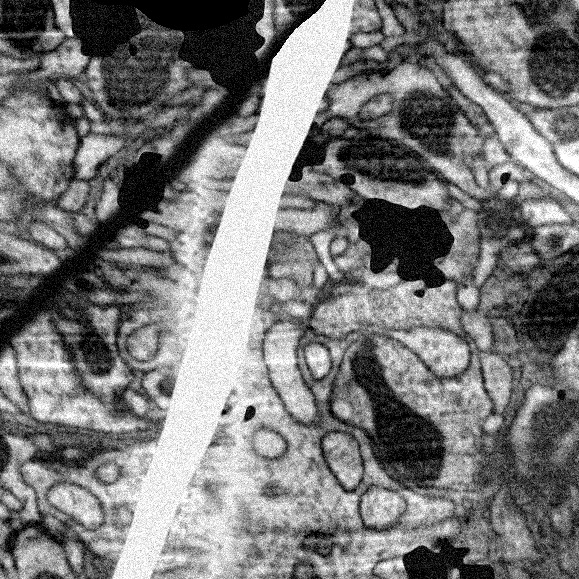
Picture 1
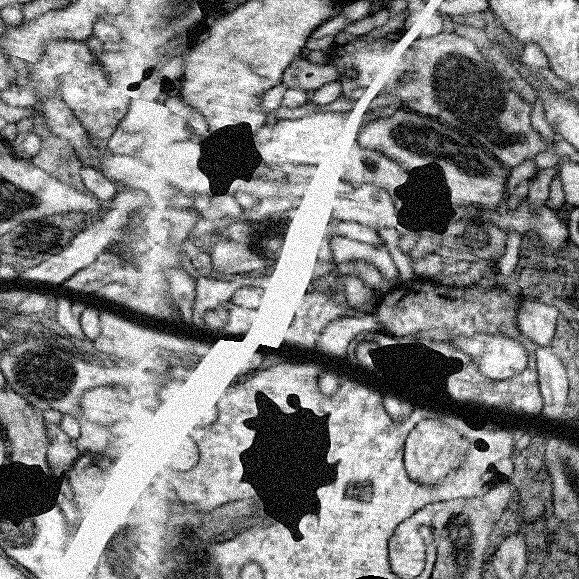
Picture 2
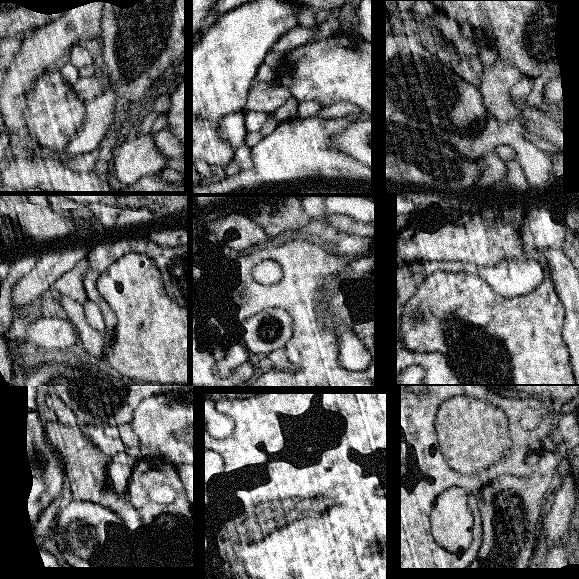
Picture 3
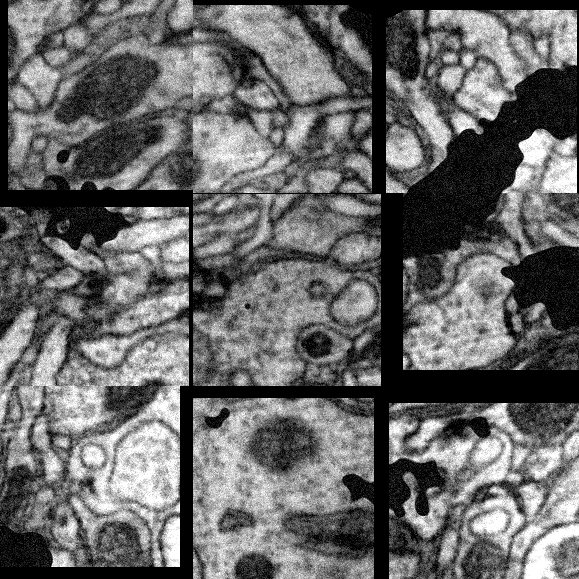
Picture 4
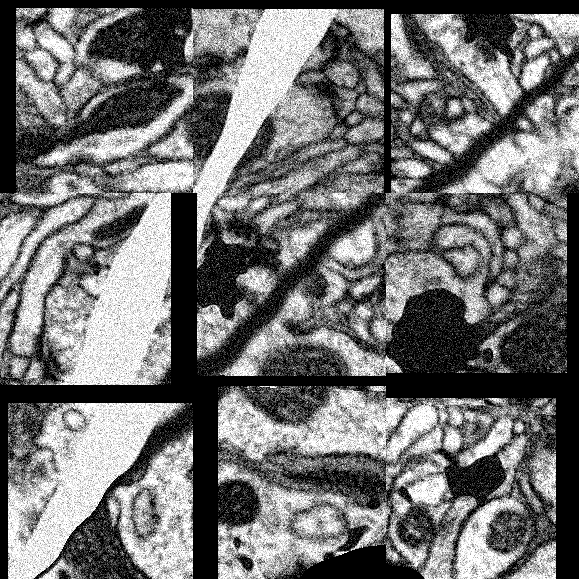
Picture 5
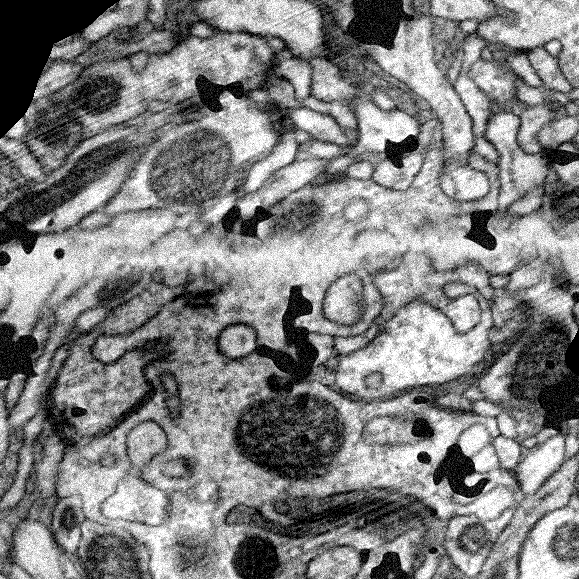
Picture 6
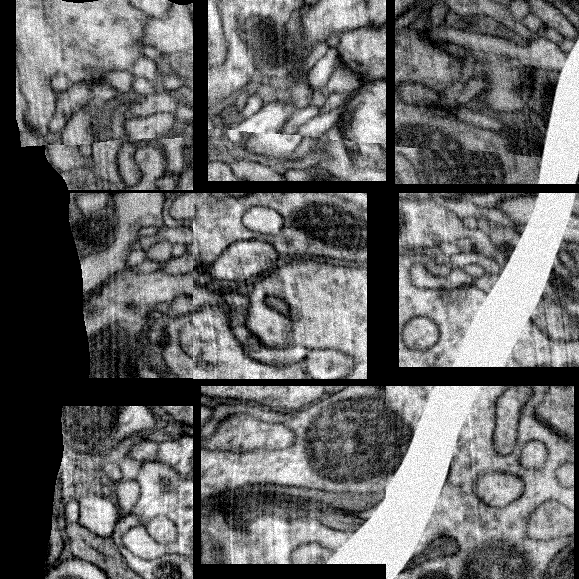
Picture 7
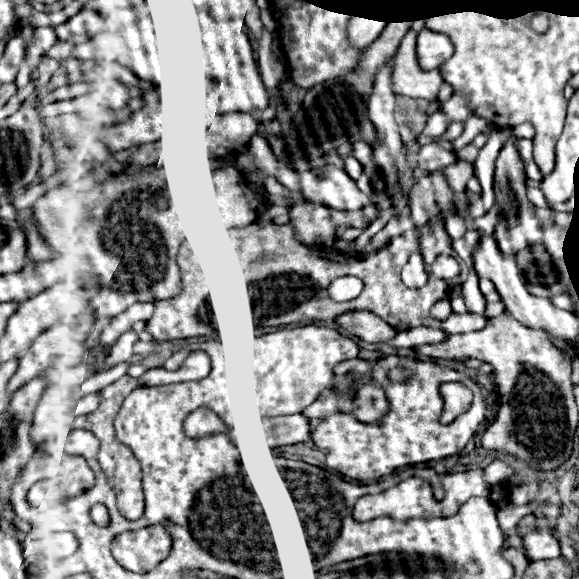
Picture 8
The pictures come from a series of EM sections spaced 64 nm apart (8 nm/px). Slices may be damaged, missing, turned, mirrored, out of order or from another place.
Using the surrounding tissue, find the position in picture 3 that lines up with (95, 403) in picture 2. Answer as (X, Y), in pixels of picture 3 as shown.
(152, 414)

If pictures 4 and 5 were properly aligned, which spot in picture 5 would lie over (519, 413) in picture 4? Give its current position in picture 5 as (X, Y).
(506, 359)

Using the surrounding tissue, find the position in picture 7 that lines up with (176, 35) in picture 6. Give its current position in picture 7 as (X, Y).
(425, 26)

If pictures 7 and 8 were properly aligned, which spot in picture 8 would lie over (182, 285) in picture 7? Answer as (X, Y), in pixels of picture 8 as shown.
(462, 342)

